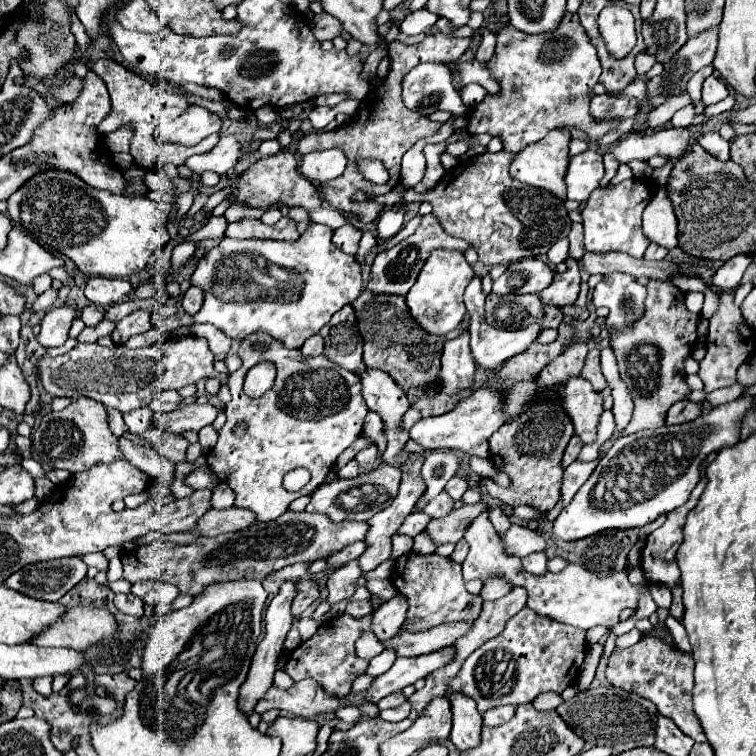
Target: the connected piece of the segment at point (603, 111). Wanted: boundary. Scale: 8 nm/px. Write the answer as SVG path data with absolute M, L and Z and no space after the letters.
M602 94L602 96L594 96L590 100L590 114L596 120L614 120L614 118L632 118L638 112L636 106L630 104L630 100L626 96L622 98L614 98L610 94Z

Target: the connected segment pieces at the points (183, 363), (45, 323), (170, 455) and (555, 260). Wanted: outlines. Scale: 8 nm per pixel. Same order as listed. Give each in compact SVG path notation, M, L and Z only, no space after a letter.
M170 336L162 344L138 350L128 350L126 346L104 348L100 344L78 344L58 358L42 356L38 370L44 390L52 398L68 396L76 400L80 396L86 396L120 412L130 412L142 406L150 406L156 392L164 388L180 390L182 386L196 384L202 378L220 378L224 384L224 374L216 376L212 360L214 354L210 352L206 338Z
M70 306L48 310L46 316L42 318L42 330L38 334L38 342L44 348L62 346L68 340L68 330L74 318L76 318L76 312Z
M148 430L144 434L138 434L140 438L144 438L146 442L152 444L152 448L166 460L170 460L172 464L178 464L184 460L186 454L186 446L188 442L184 440L184 436L180 434L170 434L170 432L162 432L162 430Z
M562 238L562 240L558 240L558 242L548 250L548 260L550 260L552 264L560 264L560 262L564 262L566 258L568 258L568 240Z

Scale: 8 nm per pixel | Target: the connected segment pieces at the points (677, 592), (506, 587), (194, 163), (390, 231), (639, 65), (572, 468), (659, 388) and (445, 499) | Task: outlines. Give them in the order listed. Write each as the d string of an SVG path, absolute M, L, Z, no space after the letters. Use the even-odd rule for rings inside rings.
M680 584L670 588L672 590L672 606L670 606L670 614L676 618L676 620L682 620L684 616L684 604L682 604L682 588Z
M494 578L490 580L488 584L484 584L484 590L482 590L482 600L498 600L500 596L504 596L512 589L512 586L505 580Z
M228 134L222 136L220 142L206 154L200 156L190 156L186 160L186 166L196 174L202 176L204 172L216 172L216 174L226 174L230 168L236 166L238 162L238 154L240 154L240 144L236 140L236 136Z
M384 210L377 219L377 230L379 237L388 240L396 235L403 226L404 215L400 210Z
M646 54L636 56L636 70L638 70L638 76L644 76L654 64L656 64L656 58L654 58L654 56L646 56Z
M598 460L594 462L572 462L566 470L564 470L564 482L562 482L562 504L565 508L570 504L570 500L574 498L574 494L578 492L578 488L586 482L586 478L594 472Z
M668 282L646 284L646 312L638 324L630 324L626 332L612 332L610 346L618 360L620 378L634 402L634 414L624 434L634 434L646 428L660 428L666 422L668 408L684 400L692 390L686 384L684 360L690 356L696 342L696 326L700 316L684 306L684 292ZM648 344L660 350L660 356L648 356Z
M442 490L436 498L432 498L426 506L424 506L424 512L428 514L428 516L432 516L432 518L440 518L440 516L446 516L450 510L452 510L452 500L450 500L450 496Z

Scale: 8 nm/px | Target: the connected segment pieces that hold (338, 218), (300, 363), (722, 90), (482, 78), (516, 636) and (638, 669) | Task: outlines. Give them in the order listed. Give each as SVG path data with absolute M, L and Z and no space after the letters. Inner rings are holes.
M330 206L318 208L318 210L310 212L308 216L310 216L310 220L312 220L312 222L320 222L320 224L326 224L326 226L330 226L332 230L336 230L336 228L340 228L340 226L348 224L348 218L346 218L342 212L334 210L334 208L330 208Z
M254 332L254 336L246 336L246 340L240 342L238 356L242 366L232 372L228 380L232 392L232 400L224 408L228 422L218 432L218 444L208 454L208 466L236 492L234 506L252 510L250 502L254 502L252 512L256 518L268 522L286 512L292 500L314 492L324 482L336 458L362 434L366 404L358 374L338 368L338 364L326 360L326 356L306 358L298 348L286 348L280 340L266 336L266 332ZM258 342L268 344L268 350L254 350ZM264 360L276 366L274 386L260 398L248 398L242 392L244 376L252 366ZM238 424L246 426L244 436L234 436L234 426ZM298 466L306 468L312 478L300 492L288 492L282 486L282 478L286 472ZM248 484L262 486L248 488Z
M714 74L706 78L704 90L702 90L702 102L704 102L706 106L724 100L728 94L730 94L730 88L724 84L722 78L716 78Z
M468 60L468 62L460 62L458 64L458 74L462 76L462 84L468 82L480 82L490 94L498 94L498 80L494 80L494 76L490 76L490 70L486 68L486 62L478 62L478 60Z
M522 608L506 622L502 634L494 636L494 640L488 640L466 658L458 676L450 680L448 694L460 692L470 696L478 704L480 712L500 704L530 704L544 692L562 694L570 684L574 684L580 664L584 662L586 648L588 644L584 630L542 618L536 612L530 612L530 608ZM504 688L510 688L510 692Z
M644 638L632 648L614 650L606 668L606 678L612 686L636 692L638 696L652 700L658 712L672 718L686 736L690 736L694 742L706 742L700 720L692 710L692 686L694 686L692 674L694 674L692 654L684 654L658 638Z

